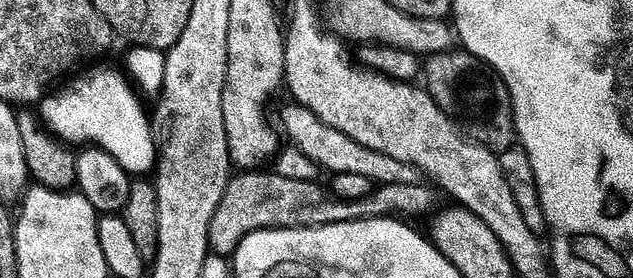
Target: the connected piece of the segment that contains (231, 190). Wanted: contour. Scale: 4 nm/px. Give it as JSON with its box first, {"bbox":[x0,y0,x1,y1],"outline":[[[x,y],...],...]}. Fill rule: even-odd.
{"bbox":[211,170,434,258],"outline":[[[244,170],[231,177],[211,224],[211,247],[215,255],[225,258],[235,255],[237,246],[245,237],[264,228],[314,228],[322,225],[355,223],[366,219],[412,218],[408,216],[426,213],[434,202],[431,192],[418,184],[388,184],[382,188],[374,188],[366,197],[346,200],[332,195],[327,189],[322,190],[317,181],[300,181],[282,177],[272,170],[264,171],[268,170]]]}

